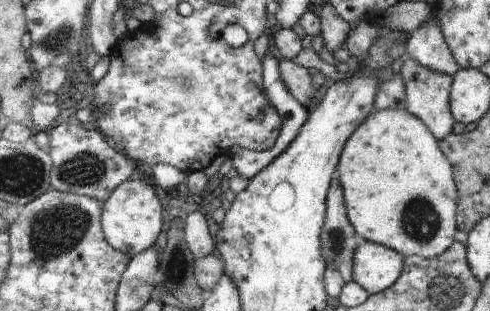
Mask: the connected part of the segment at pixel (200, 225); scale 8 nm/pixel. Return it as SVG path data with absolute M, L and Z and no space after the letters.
M201 211L189 215L185 229L188 245L198 259L218 253L217 241L213 237L214 233L211 233L211 225Z

